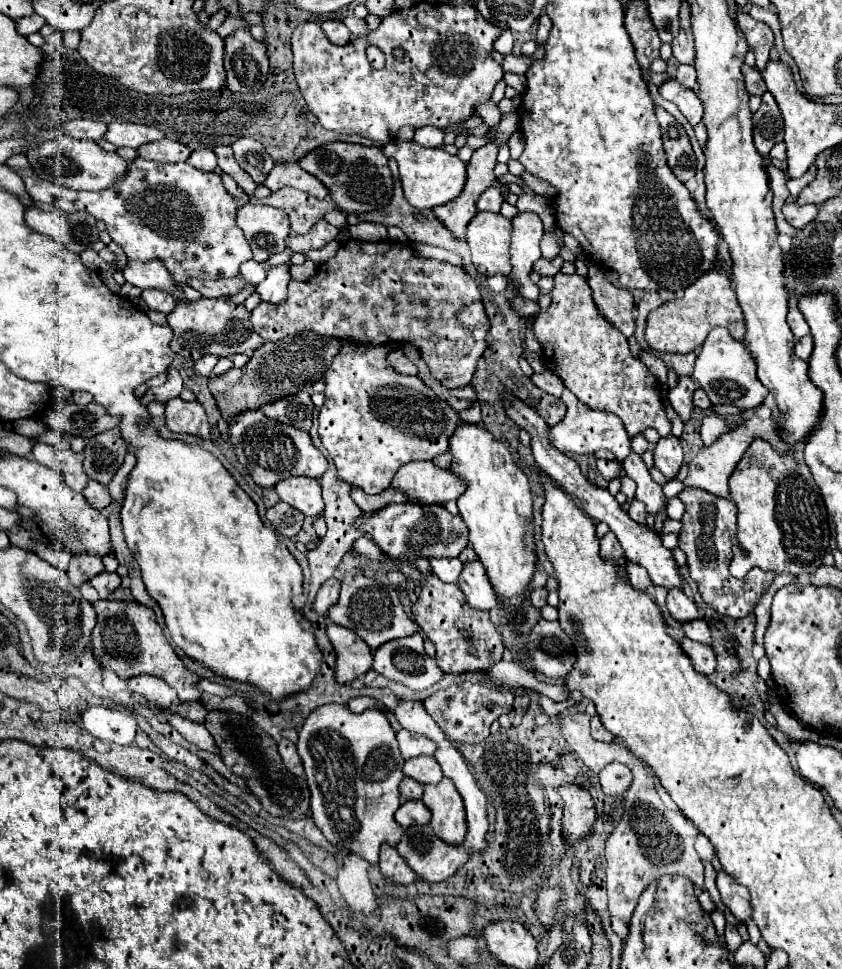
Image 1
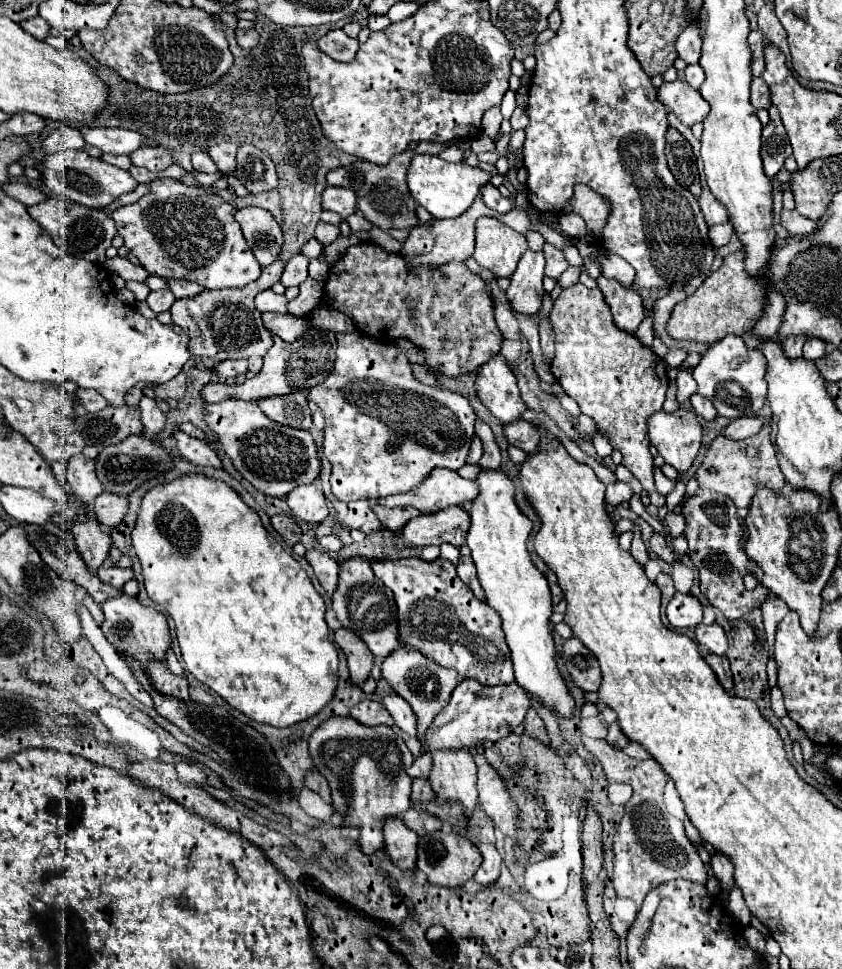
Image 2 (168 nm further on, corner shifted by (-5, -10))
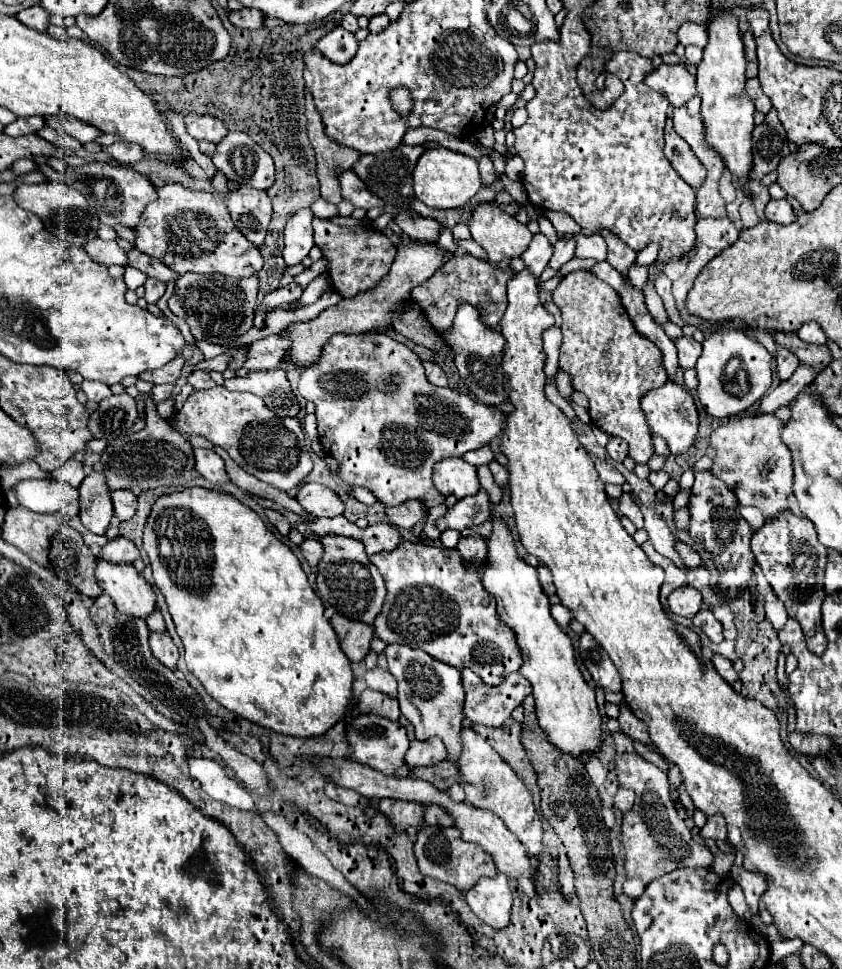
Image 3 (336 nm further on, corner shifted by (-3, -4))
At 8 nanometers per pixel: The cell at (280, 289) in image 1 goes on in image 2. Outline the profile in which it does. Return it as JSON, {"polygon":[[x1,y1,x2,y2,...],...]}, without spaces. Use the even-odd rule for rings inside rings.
{"polygon":[[301,254,293,256,293,258,287,262,285,270,283,270,281,284,283,284,285,288,289,288,289,286,299,286,301,282,305,282,307,276,309,276,309,274,307,274,307,264,309,264,309,260,307,260,305,256,301,256]]}

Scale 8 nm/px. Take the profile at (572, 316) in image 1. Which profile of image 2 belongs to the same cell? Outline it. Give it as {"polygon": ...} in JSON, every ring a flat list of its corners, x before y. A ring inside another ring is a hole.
{"polygon":[[581,282,563,290,549,314,555,336,555,358,551,374,557,376,565,394,569,394,581,412,601,422,605,434,613,434,613,446,623,454,623,466,641,482,653,506,665,506,665,496,653,484,653,458,649,454,647,420,663,410,669,384,667,366,633,334,619,330,611,318,609,306,599,288,587,288]]}

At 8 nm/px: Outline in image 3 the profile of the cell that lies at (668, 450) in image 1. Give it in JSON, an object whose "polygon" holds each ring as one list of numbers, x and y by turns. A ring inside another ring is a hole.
{"polygon":[[667,380,663,386,645,392,641,396,641,406,647,416,651,432,655,436,663,436,667,440,671,454,673,456,685,454,697,436,697,424,699,424,699,420,697,420,699,414,697,414,697,406,695,406,693,396,683,386,675,384,673,380]]}

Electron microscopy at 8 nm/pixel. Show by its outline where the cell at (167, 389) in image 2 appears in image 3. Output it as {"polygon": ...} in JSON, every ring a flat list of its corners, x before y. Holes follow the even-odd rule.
{"polygon":[[177,354,171,362,167,362,165,366,157,368,157,370,149,370,149,372,143,372,139,378,141,380,147,380,147,382,153,382,153,384,165,384,165,382,177,382,179,378,179,372,183,368,183,354]]}

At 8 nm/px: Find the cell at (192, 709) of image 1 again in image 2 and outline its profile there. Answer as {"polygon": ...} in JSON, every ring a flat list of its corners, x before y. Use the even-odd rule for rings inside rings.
{"polygon":[[153,662,153,666,149,666,149,680,159,694,165,694,165,696,181,700,181,702,191,700,191,696,187,692,187,688,189,688,187,678,179,678,175,674,171,674,167,664]]}

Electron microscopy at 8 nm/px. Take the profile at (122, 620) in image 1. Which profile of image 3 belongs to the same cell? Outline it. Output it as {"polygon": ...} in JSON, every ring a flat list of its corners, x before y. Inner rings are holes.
{"polygon":[[97,558,95,576,103,592,115,600,119,612,147,618,151,608,155,608,155,592,133,564,113,564]]}

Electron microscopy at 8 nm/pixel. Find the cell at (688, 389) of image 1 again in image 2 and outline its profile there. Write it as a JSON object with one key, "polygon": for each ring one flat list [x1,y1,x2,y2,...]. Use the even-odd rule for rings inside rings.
{"polygon":[[681,372,677,376,677,400,679,400,679,404,687,404,695,392,697,392,697,384,695,384,691,372]]}

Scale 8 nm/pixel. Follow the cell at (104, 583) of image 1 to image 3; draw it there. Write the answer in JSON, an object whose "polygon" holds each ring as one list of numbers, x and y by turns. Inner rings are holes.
{"polygon":[[115,538,115,540,109,540,103,548,101,548,101,556,105,560,111,560,111,562,135,562,139,558,139,550,137,546,133,544,133,540,129,538]]}

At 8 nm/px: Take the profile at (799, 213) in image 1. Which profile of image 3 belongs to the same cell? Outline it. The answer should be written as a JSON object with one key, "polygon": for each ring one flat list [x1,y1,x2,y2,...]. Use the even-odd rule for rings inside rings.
{"polygon":[[783,198,783,200,769,200,769,204,765,206,765,218,777,224,791,224,795,220,793,208,791,204]]}

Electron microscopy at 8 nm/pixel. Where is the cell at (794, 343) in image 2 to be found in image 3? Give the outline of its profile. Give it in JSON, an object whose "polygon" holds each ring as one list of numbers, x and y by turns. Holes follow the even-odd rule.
{"polygon":[[777,346,777,368,775,368,775,372,777,372,777,378,783,382,783,380,789,380,791,378,791,374,795,372,795,368,799,366,799,360,797,360,797,356,795,354,791,354,787,348,783,348,783,346]]}

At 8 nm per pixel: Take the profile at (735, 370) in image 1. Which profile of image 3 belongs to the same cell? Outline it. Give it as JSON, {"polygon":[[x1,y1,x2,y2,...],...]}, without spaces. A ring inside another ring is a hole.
{"polygon":[[729,328,707,336,703,342,703,352,695,366,699,378,697,396,703,410,715,418,725,418,751,408,757,400,763,398,773,382,771,360,773,358,767,348,761,346,757,340,749,338,739,328]]}

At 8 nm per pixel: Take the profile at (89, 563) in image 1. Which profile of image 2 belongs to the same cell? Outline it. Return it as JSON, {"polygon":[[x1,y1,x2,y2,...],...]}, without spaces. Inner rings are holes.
{"polygon":[[95,514,93,518,85,518,85,522,73,522,73,534,79,556,83,558,91,572,97,572,109,556,111,548,109,534,103,532]]}

